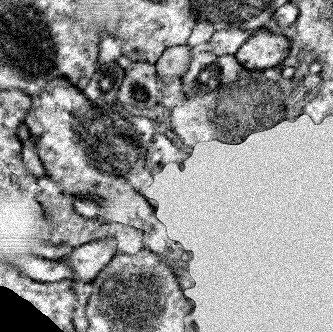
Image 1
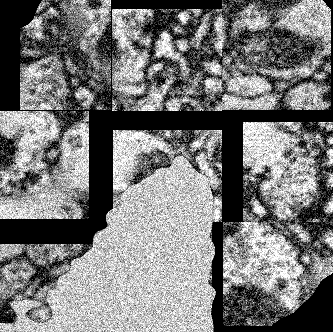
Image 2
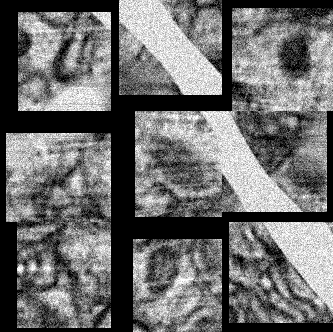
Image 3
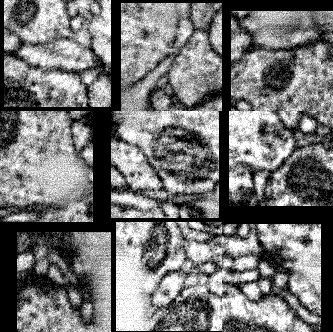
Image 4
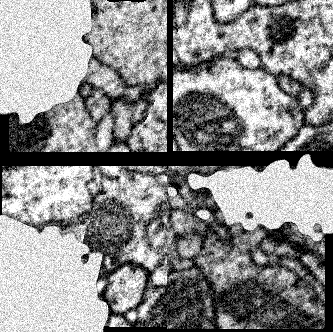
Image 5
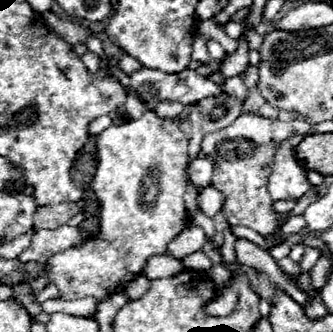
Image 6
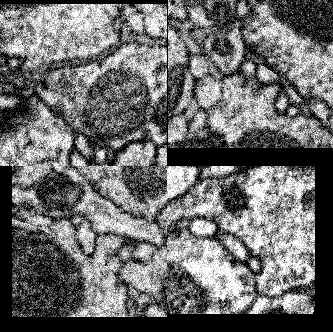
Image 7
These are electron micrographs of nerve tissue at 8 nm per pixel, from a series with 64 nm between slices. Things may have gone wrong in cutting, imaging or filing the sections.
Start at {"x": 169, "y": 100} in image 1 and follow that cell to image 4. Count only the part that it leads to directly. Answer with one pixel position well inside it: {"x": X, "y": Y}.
{"x": 199, "y": 252}

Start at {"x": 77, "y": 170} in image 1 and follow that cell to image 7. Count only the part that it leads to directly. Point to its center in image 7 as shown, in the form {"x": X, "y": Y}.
{"x": 172, "y": 284}

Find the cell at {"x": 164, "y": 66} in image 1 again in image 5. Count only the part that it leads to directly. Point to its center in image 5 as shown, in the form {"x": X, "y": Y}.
{"x": 189, "y": 246}

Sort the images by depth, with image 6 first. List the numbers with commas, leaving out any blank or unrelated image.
6, 3, 2, 4, 5, 7, 1

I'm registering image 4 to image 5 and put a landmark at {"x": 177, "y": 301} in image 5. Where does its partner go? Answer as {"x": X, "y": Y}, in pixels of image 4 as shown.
{"x": 185, "y": 324}

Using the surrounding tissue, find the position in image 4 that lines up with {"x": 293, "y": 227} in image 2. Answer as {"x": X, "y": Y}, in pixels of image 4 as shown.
{"x": 15, "y": 216}

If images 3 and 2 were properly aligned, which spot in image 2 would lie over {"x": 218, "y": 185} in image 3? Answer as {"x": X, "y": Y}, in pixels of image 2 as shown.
{"x": 151, "y": 144}

